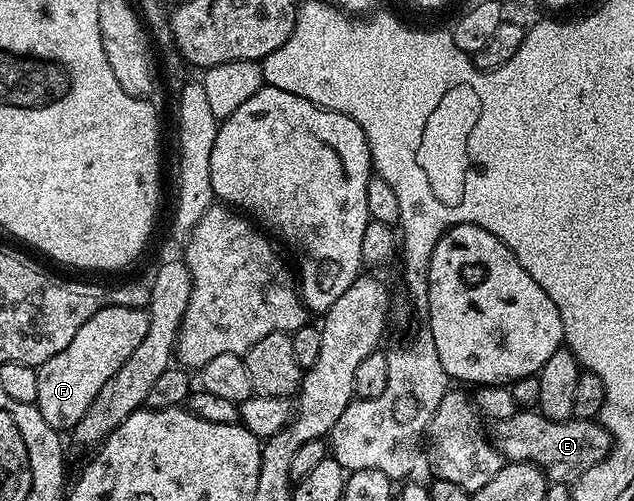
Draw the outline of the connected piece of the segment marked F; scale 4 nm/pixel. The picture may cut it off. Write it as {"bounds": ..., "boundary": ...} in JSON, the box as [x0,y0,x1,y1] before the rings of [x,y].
{"bounds":[36,304,149,432],"boundary":[[[117,304],[101,306],[96,312],[96,316],[92,316],[92,320],[87,320],[80,327],[80,332],[76,332],[76,336],[72,336],[68,348],[56,352],[56,356],[52,356],[52,360],[44,360],[44,364],[37,367],[36,404],[40,408],[40,416],[44,416],[46,423],[52,424],[52,428],[56,428],[60,432],[73,431],[80,416],[84,416],[84,412],[88,412],[88,404],[92,404],[92,400],[96,400],[96,392],[100,392],[100,388],[104,388],[104,384],[108,384],[108,380],[112,380],[112,376],[116,376],[120,364],[124,364],[124,360],[128,360],[128,356],[132,356],[133,350],[139,346],[140,340],[144,340],[149,323],[149,309],[142,306]]]}

